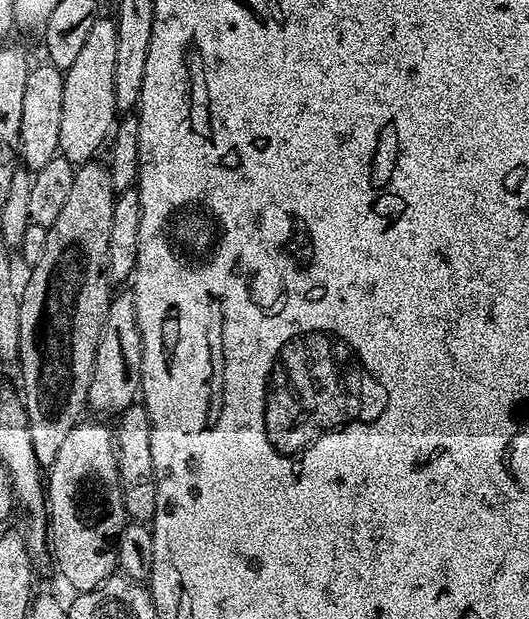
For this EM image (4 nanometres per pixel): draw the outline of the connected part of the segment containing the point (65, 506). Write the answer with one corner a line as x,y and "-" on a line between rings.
80,422
60,445
56,462
48,469
48,544
58,559
58,572
74,587
75,593
90,592
115,575
118,566
118,536
127,524
122,479
118,473
118,450
114,432
106,424

